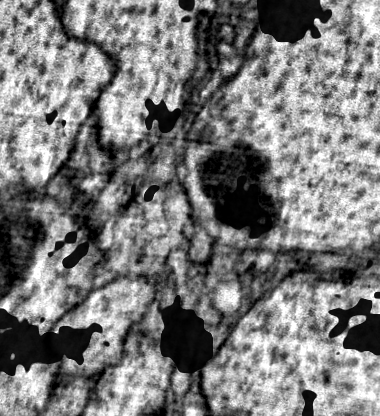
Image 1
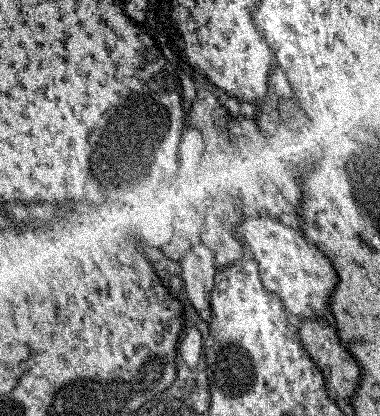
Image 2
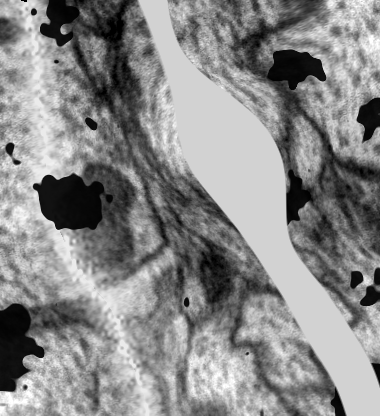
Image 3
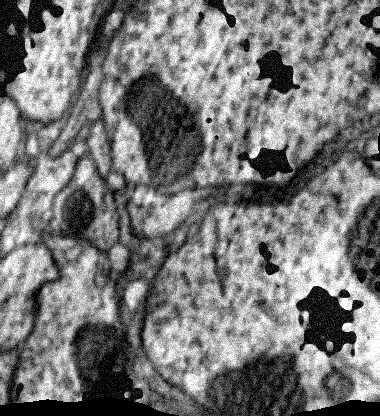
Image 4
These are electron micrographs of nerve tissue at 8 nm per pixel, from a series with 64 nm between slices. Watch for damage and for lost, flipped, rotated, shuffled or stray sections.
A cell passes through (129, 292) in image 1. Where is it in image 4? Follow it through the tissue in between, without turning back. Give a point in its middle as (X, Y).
(8, 290)

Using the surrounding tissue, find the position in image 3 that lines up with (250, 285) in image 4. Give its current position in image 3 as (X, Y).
(65, 406)

